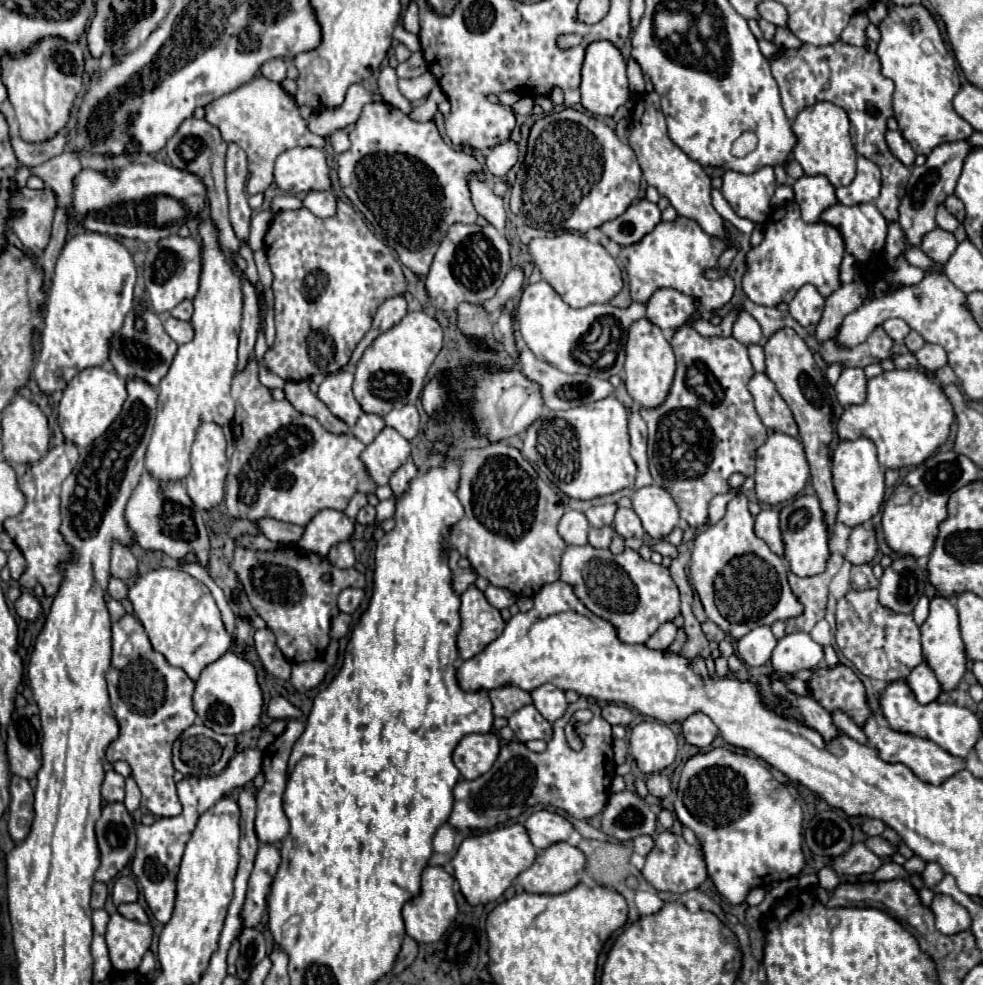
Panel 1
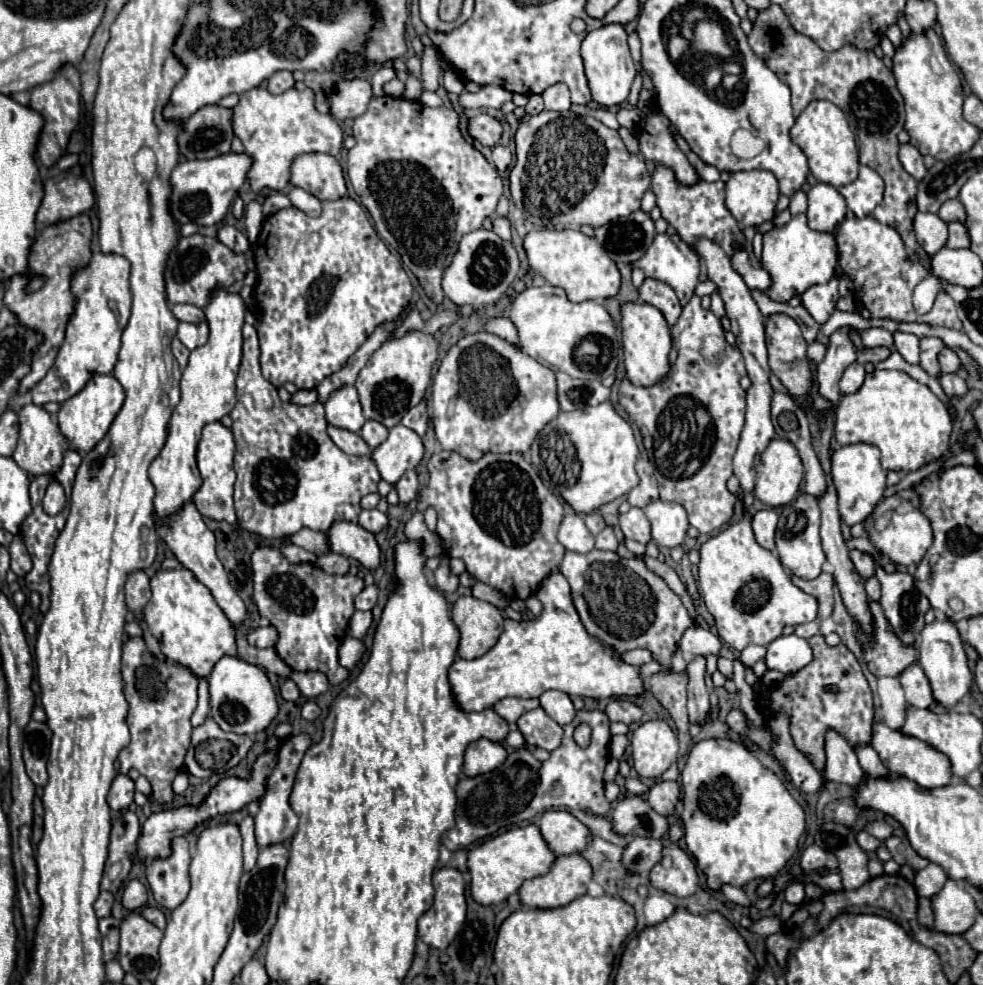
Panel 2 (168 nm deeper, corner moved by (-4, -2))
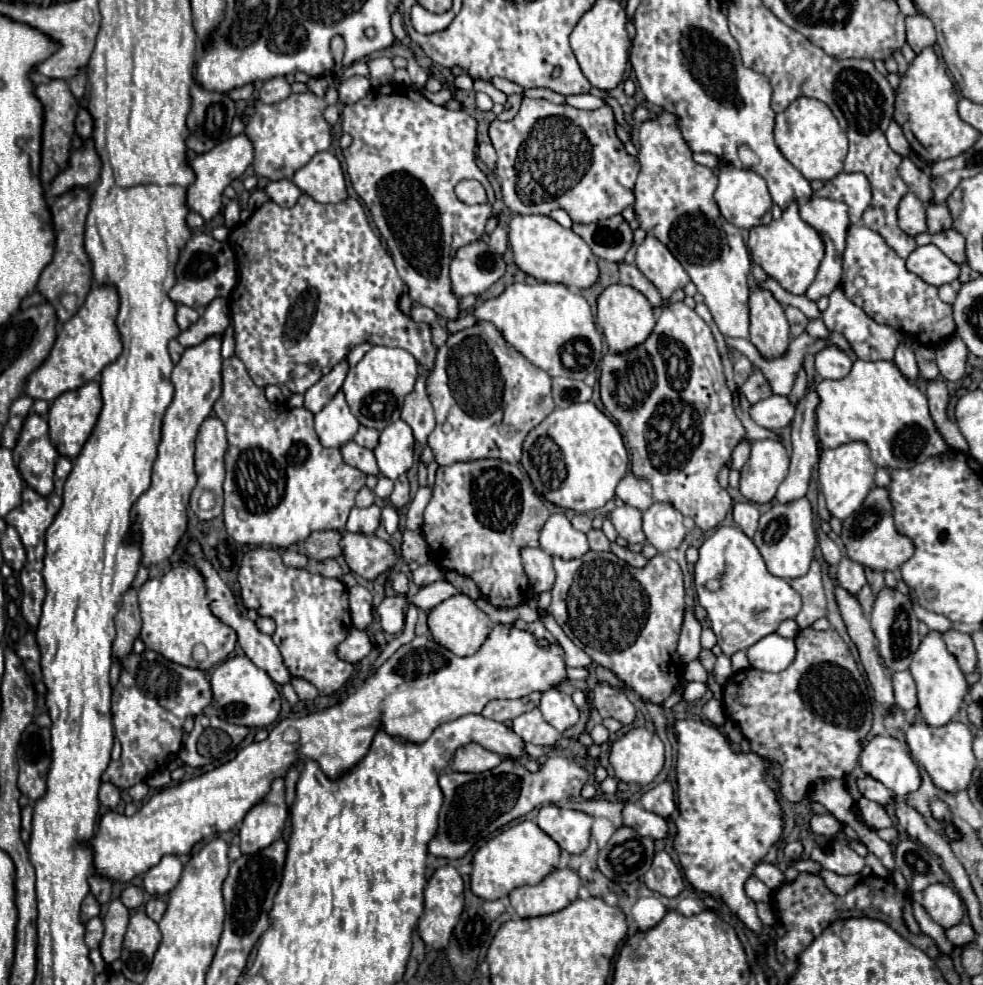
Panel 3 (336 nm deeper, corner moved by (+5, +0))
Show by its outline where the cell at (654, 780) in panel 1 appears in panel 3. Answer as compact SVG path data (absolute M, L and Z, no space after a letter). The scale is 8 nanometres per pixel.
M663 781L663 783L655 785L651 791L643 793L641 805L643 805L643 809L667 819L675 811L675 799L673 799L673 789L671 789L669 781Z

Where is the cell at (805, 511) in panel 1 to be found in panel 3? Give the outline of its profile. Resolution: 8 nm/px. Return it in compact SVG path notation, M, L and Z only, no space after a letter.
M807 497L797 499L791 505L773 505L769 511L765 511L759 517L759 527L753 537L755 547L759 549L761 557L765 559L765 565L771 575L781 579L795 579L803 577L807 573L809 563L813 559L813 551L817 545L817 533L813 527L813 511Z

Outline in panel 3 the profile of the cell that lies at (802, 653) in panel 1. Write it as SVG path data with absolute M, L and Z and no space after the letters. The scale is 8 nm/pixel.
M771 633L763 639L759 639L755 645L747 649L747 659L751 667L759 671L773 671L779 673L789 667L789 663L795 657L795 643L793 639L779 637L777 633Z

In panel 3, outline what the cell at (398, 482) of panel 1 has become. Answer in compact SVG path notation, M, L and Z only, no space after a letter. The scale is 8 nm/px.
M401 475L395 479L395 489L393 493L389 495L389 501L395 509L401 509L405 507L409 501L411 501L411 495L409 495L409 481L407 481L407 475Z

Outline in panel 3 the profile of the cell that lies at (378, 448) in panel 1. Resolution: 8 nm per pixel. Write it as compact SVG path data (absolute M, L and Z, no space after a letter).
M403 419L385 427L381 431L381 439L375 449L375 459L379 463L381 475L397 479L399 475L407 473L407 469L415 461L413 443L415 443L413 431Z

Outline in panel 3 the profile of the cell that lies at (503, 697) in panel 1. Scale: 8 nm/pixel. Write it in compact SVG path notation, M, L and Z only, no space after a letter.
M529 693L527 697L521 697L521 699L495 699L495 701L489 701L485 705L485 709L481 711L483 717L487 719L493 719L493 721L509 721L509 719L515 719L519 717L521 713L527 713L531 709L535 709L541 701L541 693Z

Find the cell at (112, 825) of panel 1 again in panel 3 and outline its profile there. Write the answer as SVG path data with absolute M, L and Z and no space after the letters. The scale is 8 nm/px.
M93 873L89 877L89 887L91 887L91 893L95 895L95 899L99 903L107 903L109 901L109 895L111 895L111 881L109 879L99 877L97 873Z

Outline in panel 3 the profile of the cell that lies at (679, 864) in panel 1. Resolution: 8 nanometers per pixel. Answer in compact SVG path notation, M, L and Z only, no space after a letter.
M665 851L655 853L653 865L645 873L645 885L665 897L677 897L683 891L683 875Z

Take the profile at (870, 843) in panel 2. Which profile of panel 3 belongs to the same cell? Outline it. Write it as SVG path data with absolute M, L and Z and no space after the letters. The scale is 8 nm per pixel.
M813 815L809 821L809 827L815 835L827 835L833 837L841 833L841 821L837 821L833 815Z

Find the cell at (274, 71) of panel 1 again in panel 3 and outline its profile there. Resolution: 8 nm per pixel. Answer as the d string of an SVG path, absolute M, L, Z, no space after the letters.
M275 77L265 81L265 85L259 91L261 103L279 103L291 95L291 85L285 81L285 77Z

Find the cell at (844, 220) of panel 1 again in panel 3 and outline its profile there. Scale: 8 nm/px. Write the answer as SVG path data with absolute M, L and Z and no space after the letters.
M851 225L849 229L847 247L843 253L841 289L845 297L861 307L873 321L889 325L897 331L903 329L903 333L913 335L917 343L923 343L931 349L937 349L955 333L951 305L941 303L937 287L927 285L921 277L907 271L905 261L883 241L883 237L863 225Z

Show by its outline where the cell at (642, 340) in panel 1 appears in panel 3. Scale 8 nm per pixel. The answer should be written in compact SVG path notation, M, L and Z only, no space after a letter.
M615 283L603 289L603 293L597 297L597 325L601 327L607 339L609 351L621 353L643 343L649 337L649 333L655 327L655 315L653 315L651 303L645 299L643 293L639 293L637 289L631 289L629 285Z

